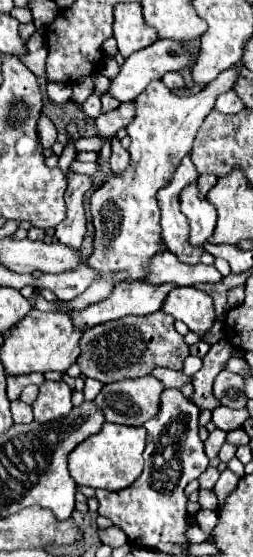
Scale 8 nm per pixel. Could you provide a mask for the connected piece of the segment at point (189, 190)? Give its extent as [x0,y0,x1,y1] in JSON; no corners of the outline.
[181,184,215,248]

